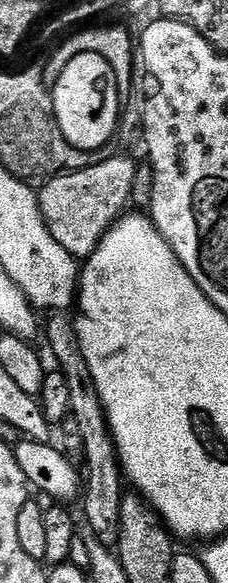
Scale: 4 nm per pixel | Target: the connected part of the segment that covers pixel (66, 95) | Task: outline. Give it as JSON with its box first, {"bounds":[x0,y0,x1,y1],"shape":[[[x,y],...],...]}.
{"bounds":[53,50,121,153],"shape":[[[80,50],[77,58],[73,58],[73,62],[69,62],[69,66],[65,66],[63,73],[54,77],[53,84],[55,84],[53,111],[61,126],[61,134],[65,134],[65,138],[70,144],[82,152],[98,153],[98,148],[105,147],[114,138],[115,131],[119,128],[119,95],[121,95],[121,89],[115,77],[115,70],[111,67],[111,61],[101,58],[99,52]]]}

